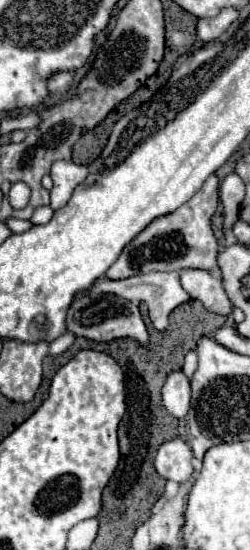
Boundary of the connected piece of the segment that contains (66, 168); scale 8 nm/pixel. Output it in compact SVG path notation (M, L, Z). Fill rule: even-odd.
M64 160L54 162L50 176L54 180L54 188L50 190L50 208L58 210L70 200L74 188L86 178L86 166L78 166L74 162Z

